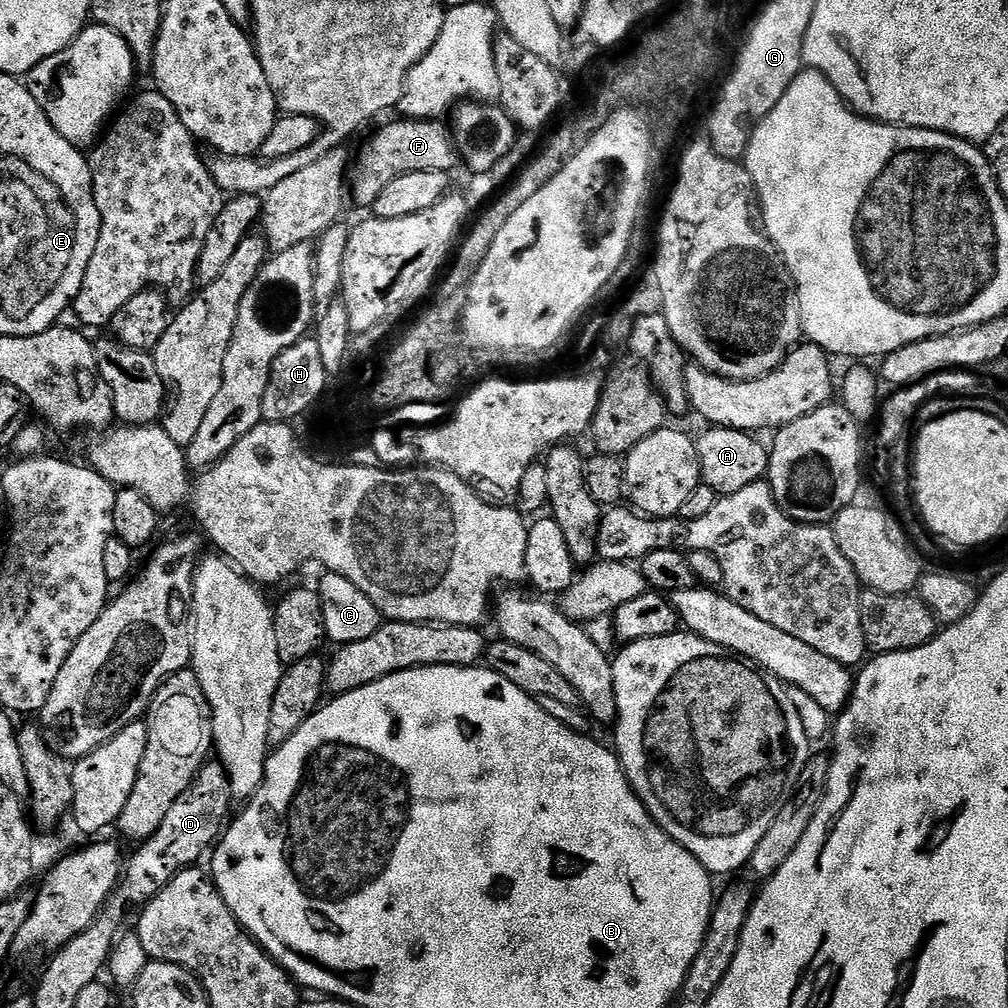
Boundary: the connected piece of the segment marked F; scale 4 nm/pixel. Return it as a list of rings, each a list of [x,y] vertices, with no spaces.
[[[396,118],[393,124],[386,125],[377,136],[366,141],[360,157],[357,160],[355,157],[354,171],[350,176],[351,199],[353,196],[364,210],[371,209],[372,204],[378,202],[382,192],[396,178],[419,172],[451,173],[452,167],[459,165],[461,160],[455,139],[445,125],[443,128],[436,120]]]

